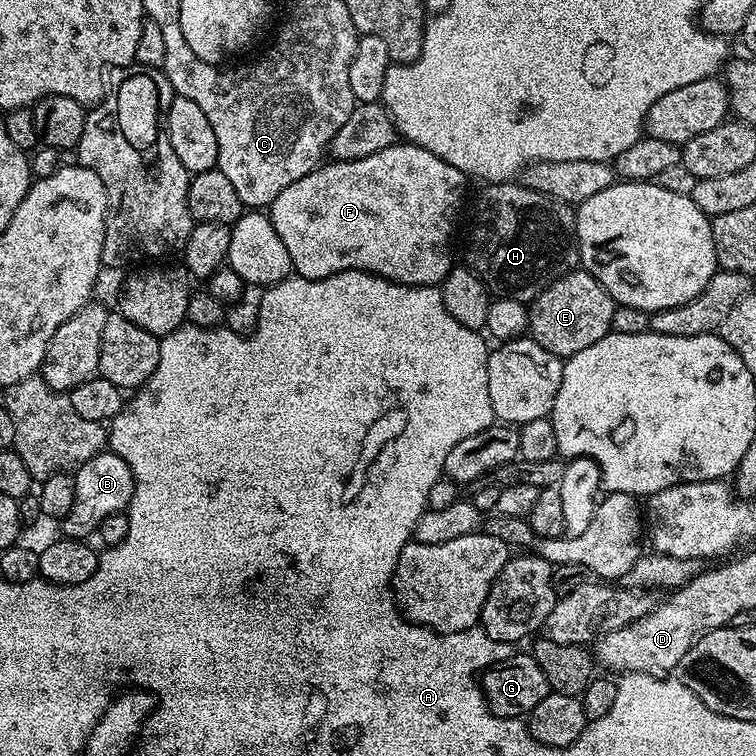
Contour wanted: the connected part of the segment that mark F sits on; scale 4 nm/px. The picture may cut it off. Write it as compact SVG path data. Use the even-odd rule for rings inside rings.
M397 142L386 150L370 154L370 158L321 163L310 174L298 178L298 182L290 182L290 186L286 186L286 190L282 190L278 198L274 198L274 202L270 205L270 219L274 230L278 232L278 238L282 238L282 246L286 246L286 254L290 254L292 270L297 276L305 276L308 280L321 280L346 270L359 270L359 272L373 272L376 276L392 280L396 284L408 284L411 288L431 288L443 284L454 267L452 231L456 228L456 215L459 214L460 203L464 200L464 183L466 177L463 172L450 166L442 158L430 154L430 150L419 148L416 144Z

